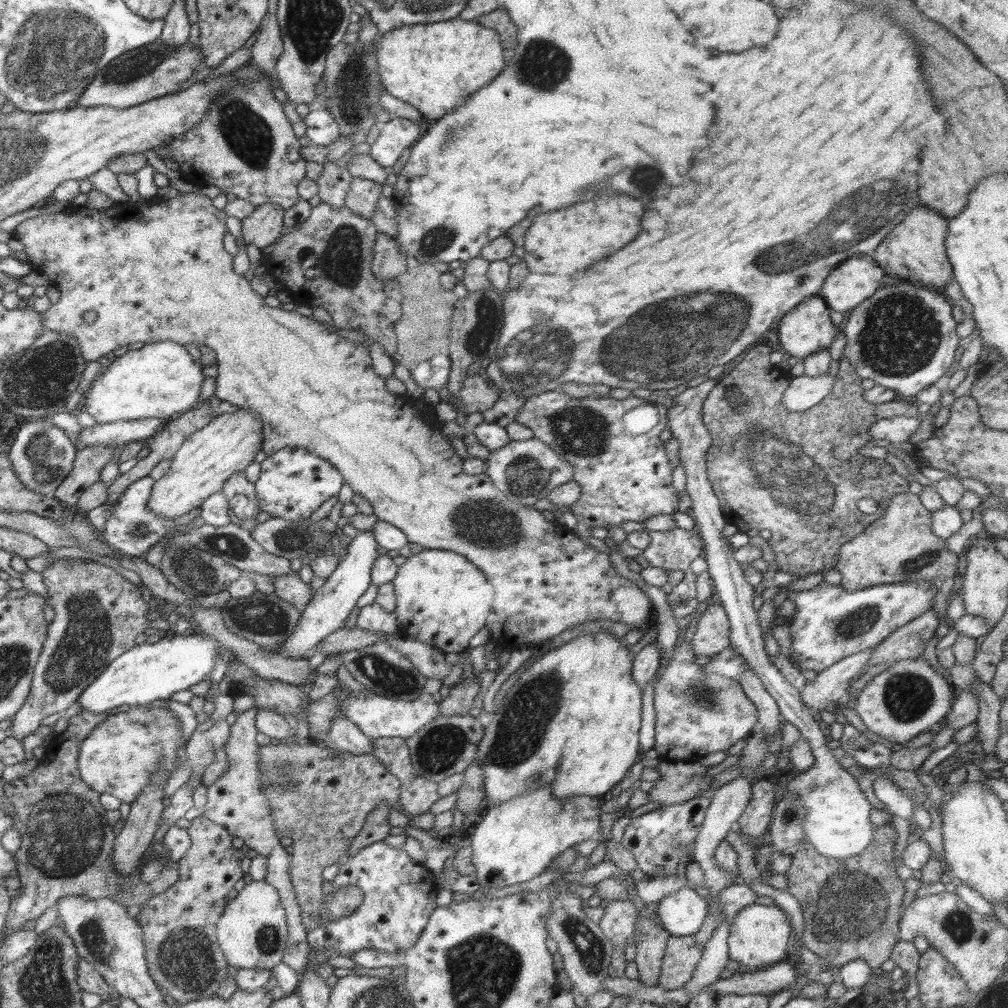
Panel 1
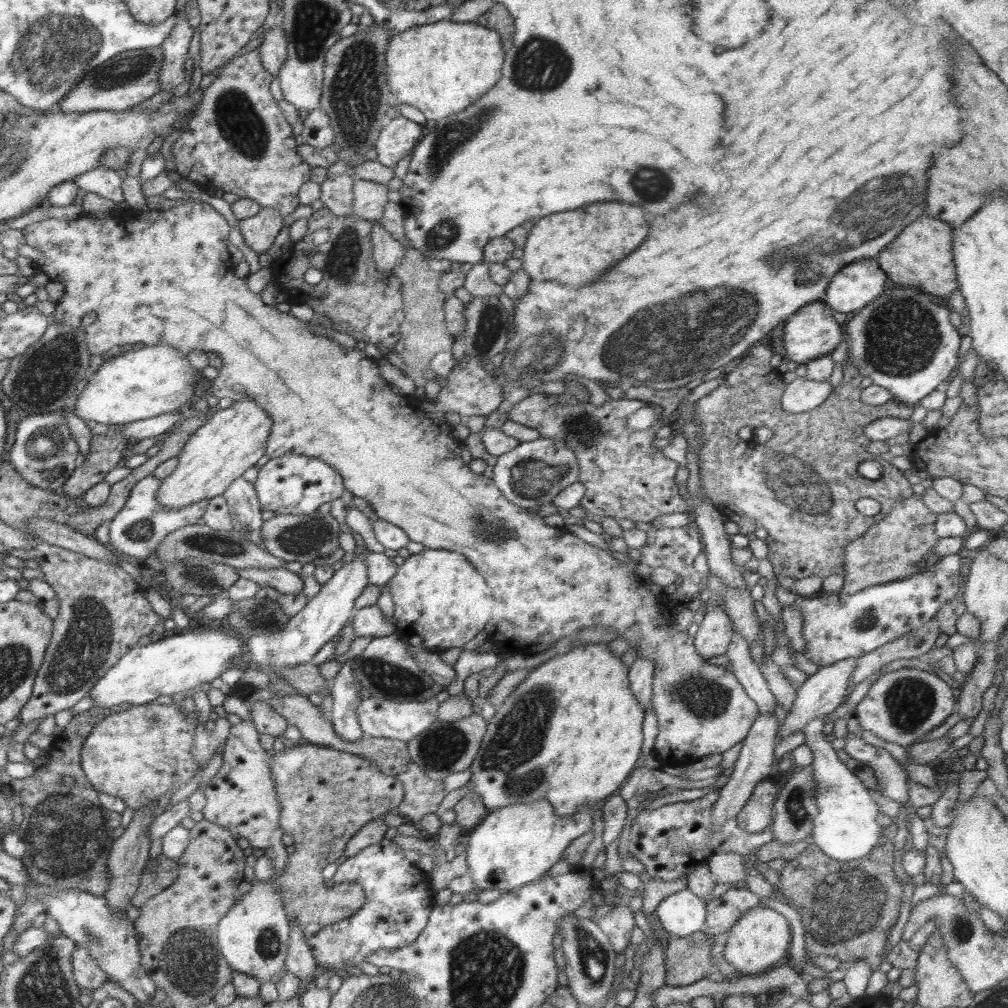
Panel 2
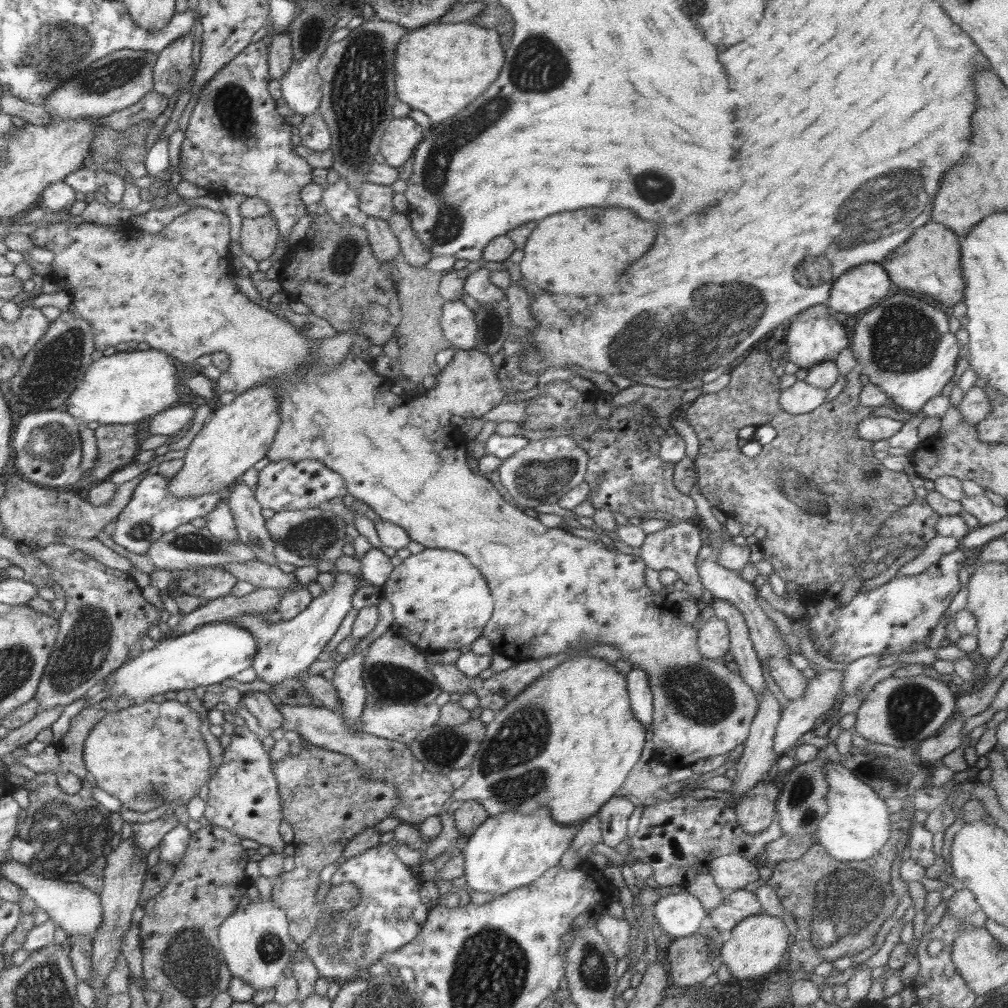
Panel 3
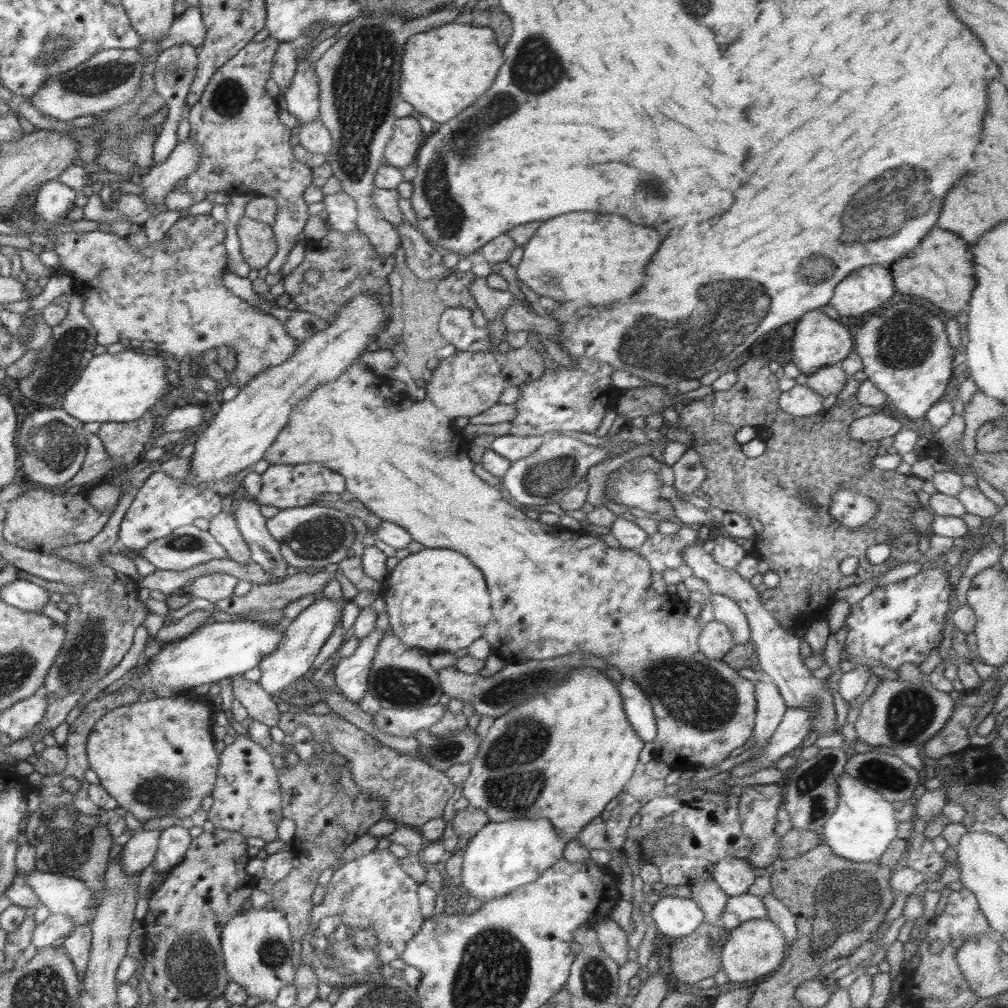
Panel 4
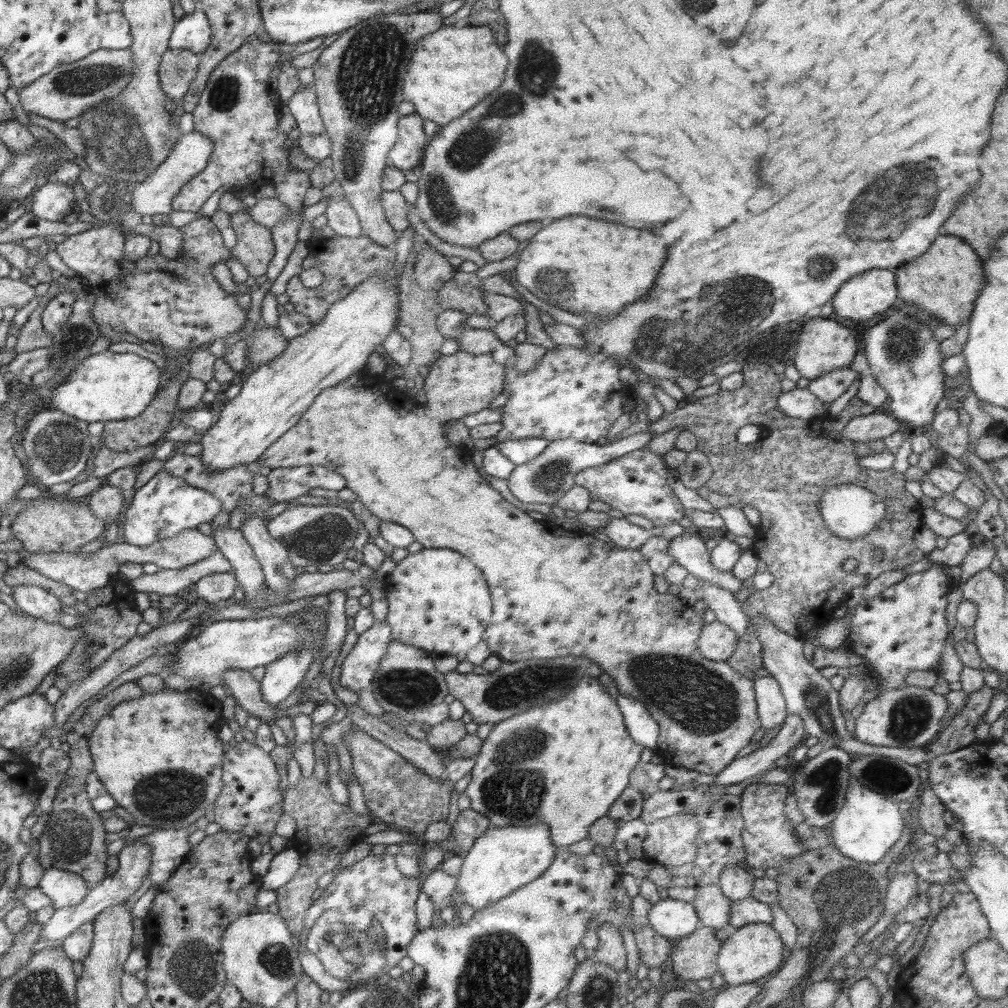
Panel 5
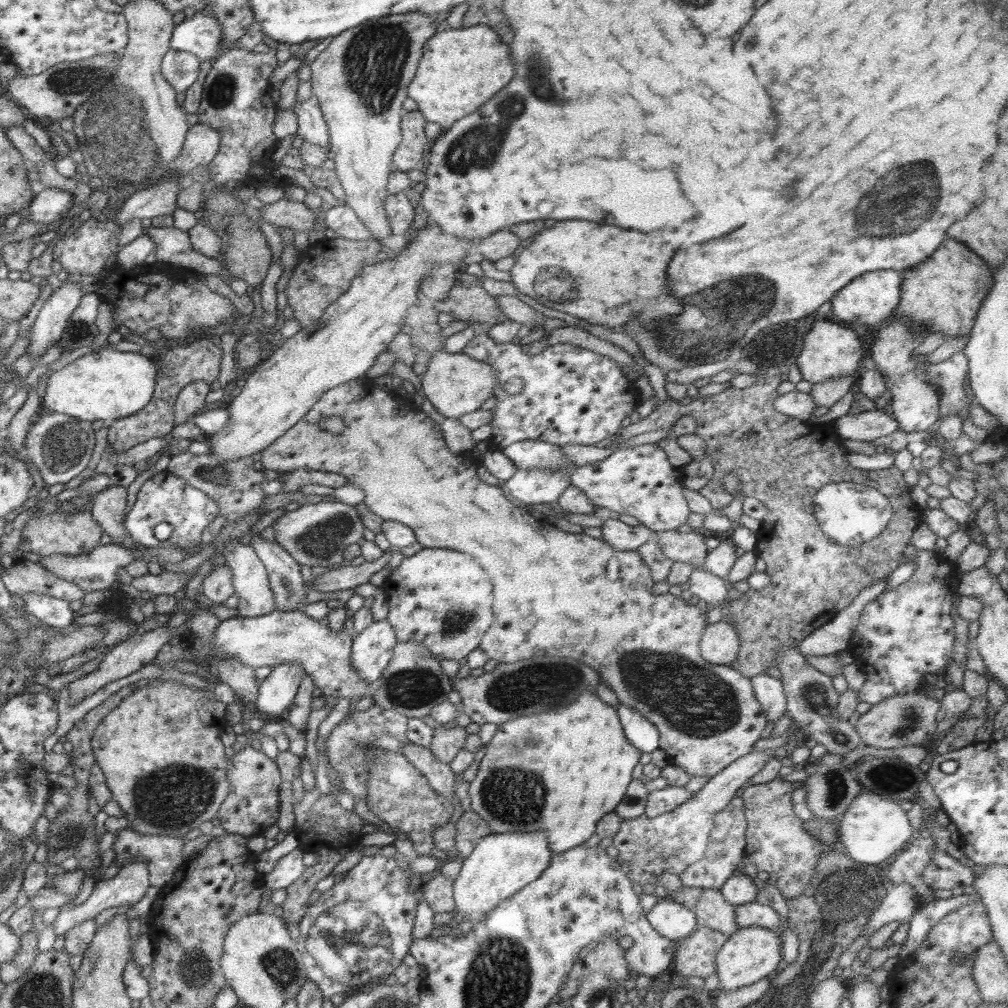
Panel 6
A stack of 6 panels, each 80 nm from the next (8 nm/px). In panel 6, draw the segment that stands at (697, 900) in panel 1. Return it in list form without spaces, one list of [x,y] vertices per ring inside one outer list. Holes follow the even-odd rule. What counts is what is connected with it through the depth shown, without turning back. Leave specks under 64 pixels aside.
[[[674,901],[658,902],[646,912],[646,919],[661,936],[674,942],[686,939],[699,926],[695,913]]]

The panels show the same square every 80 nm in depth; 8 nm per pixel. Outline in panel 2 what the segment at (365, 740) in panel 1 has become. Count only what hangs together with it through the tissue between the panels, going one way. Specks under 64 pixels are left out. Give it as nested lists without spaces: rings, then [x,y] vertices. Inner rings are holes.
[[[350,662],[342,664],[332,681],[325,717],[333,724],[335,734],[346,742],[359,742],[364,737],[356,714],[356,708],[362,700],[358,695],[361,687],[355,679]]]

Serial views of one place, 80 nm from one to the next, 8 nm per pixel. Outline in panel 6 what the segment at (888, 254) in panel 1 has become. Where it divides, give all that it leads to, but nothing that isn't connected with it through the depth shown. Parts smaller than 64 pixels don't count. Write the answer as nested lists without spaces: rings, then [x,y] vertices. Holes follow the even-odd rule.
[[[948,236],[928,259],[914,268],[899,272],[902,284],[898,310],[932,327],[934,332],[946,334],[945,340],[952,343],[953,337],[969,339],[981,302],[994,284],[993,274],[986,268],[990,266],[986,265],[985,260],[970,252],[963,242]]]

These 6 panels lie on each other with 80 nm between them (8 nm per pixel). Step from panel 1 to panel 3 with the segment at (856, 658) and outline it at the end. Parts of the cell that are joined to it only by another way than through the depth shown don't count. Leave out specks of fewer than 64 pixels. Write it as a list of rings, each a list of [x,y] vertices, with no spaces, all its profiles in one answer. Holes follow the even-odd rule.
[[[819,670],[818,673],[809,679],[804,694],[796,700],[791,700],[783,709],[780,720],[778,721],[775,735],[773,751],[778,756],[784,755],[785,750],[789,750],[795,742],[809,730],[812,731],[814,726],[824,717],[826,712],[841,700],[843,696],[843,671],[839,670]]]

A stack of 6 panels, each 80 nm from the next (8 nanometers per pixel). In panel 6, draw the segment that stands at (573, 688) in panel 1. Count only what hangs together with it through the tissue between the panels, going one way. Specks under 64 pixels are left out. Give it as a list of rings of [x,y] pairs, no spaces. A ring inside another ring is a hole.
[[[592,690],[582,692],[582,698],[576,702],[558,708],[556,712],[542,712],[542,714],[523,716],[516,720],[497,725],[496,733],[490,740],[489,745],[481,753],[484,754],[478,767],[476,778],[469,784],[469,795],[471,809],[477,812],[491,828],[492,833],[529,833],[534,831],[544,831],[550,852],[566,852],[569,848],[577,847],[594,836],[597,822],[605,815],[613,812],[616,805],[622,800],[627,786],[633,781],[632,770],[639,761],[642,754],[635,746],[632,746],[625,737],[618,713],[609,704],[604,704]]]

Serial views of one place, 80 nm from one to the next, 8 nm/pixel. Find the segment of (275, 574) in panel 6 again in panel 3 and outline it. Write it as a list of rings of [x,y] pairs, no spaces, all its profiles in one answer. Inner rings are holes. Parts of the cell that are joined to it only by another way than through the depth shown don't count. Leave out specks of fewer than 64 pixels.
[[[238,478],[227,505],[232,512],[238,538],[255,552],[258,561],[278,566],[279,561],[274,554],[274,540],[266,529],[267,521],[261,514],[255,491]]]

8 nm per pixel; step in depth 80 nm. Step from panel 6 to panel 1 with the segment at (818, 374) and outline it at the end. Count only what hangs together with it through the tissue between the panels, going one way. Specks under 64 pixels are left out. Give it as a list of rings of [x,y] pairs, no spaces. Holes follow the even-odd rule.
[[[814,295],[803,298],[791,311],[786,312],[778,322],[778,336],[784,351],[802,360],[820,349],[828,349],[841,331],[831,323],[830,309],[822,297]]]

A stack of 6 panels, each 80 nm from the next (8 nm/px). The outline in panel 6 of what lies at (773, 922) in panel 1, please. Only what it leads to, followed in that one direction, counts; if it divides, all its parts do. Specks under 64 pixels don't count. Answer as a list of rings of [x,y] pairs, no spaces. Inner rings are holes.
[[[750,927],[734,932],[717,954],[717,974],[721,993],[754,984],[777,972],[783,965],[781,938],[772,930]]]

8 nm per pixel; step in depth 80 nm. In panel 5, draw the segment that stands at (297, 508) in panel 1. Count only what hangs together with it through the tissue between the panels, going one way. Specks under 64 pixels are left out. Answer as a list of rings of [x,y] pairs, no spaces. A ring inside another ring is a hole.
[[[298,466],[294,468],[276,468],[267,475],[269,484],[265,493],[275,503],[295,504],[296,498],[306,496],[312,488],[342,490],[346,482],[342,475],[322,466]]]

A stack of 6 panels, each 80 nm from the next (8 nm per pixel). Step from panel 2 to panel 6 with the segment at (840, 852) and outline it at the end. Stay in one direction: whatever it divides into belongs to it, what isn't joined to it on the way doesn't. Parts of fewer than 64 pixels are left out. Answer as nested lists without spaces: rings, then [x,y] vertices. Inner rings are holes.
[[[863,788],[838,818],[838,847],[845,855],[862,864],[884,864],[900,853],[917,836],[908,821],[902,804],[891,801]]]

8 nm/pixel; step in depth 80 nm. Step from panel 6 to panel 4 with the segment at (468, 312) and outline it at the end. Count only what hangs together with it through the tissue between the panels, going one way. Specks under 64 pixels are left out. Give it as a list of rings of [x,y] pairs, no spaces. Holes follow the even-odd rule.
[[[453,269],[451,274],[437,283],[435,292],[445,307],[462,307],[470,309],[472,312],[476,307],[479,307],[469,289],[475,278],[476,276],[471,270],[462,272]]]

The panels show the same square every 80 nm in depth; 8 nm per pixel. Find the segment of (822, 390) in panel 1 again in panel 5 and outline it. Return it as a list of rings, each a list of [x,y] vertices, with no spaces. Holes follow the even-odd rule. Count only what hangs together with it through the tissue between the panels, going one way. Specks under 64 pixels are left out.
[[[794,388],[790,392],[782,393],[777,404],[778,409],[790,418],[810,421],[824,415],[824,403],[807,388]]]

